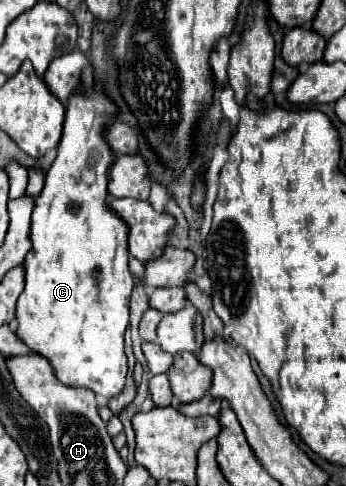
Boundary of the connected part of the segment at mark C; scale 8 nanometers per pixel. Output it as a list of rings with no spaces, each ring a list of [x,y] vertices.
[[[90,87],[74,95],[66,107],[64,135],[58,145],[58,155],[46,171],[46,183],[32,211],[32,249],[24,259],[24,291],[16,307],[16,335],[34,353],[46,357],[54,367],[60,383],[86,387],[100,399],[110,399],[124,389],[126,353],[124,331],[128,325],[128,301],[134,289],[134,279],[128,271],[128,227],[106,207],[108,197],[108,167],[114,153],[104,141],[104,127],[116,115],[116,105],[98,89]]]

